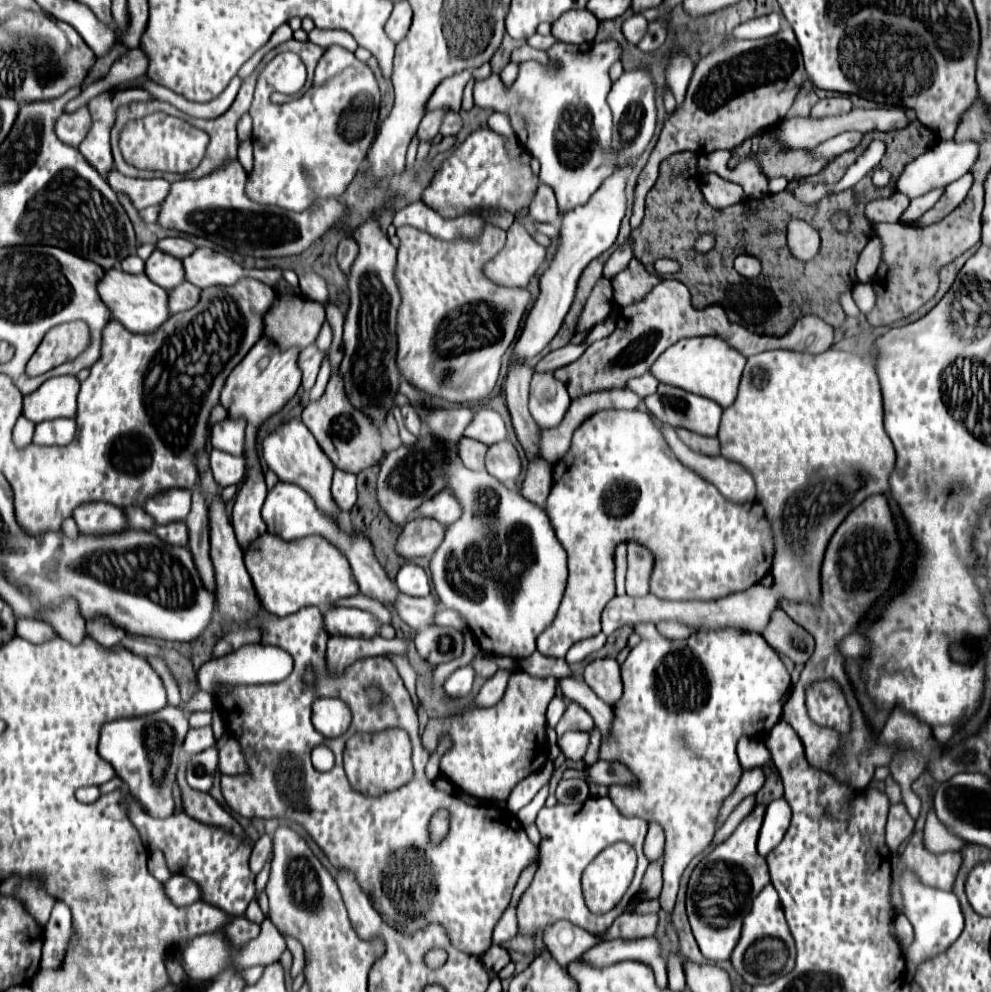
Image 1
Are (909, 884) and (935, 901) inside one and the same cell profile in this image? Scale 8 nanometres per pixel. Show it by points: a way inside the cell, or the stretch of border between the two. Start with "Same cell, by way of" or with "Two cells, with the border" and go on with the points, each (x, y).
Same cell, by way of (921, 892)

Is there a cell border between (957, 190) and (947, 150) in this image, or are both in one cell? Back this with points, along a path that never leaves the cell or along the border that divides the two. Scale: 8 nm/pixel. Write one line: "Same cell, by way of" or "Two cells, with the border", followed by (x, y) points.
Two cells, with the border (944, 188), (946, 188), (947, 185), (953, 183), (953, 181), (960, 179), (963, 175), (966, 175), (968, 174), (968, 172), (971, 171)

